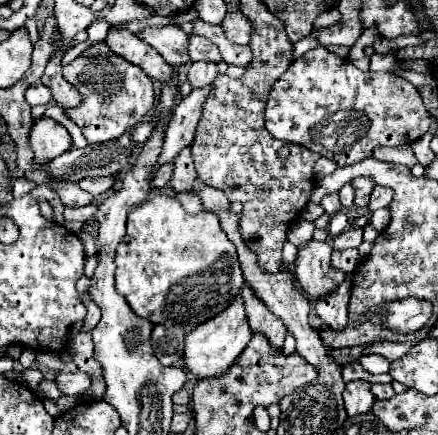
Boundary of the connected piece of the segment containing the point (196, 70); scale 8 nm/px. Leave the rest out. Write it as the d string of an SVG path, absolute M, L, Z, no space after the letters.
M192 62L188 72L188 82L192 84L192 88L204 88L212 84L216 76L218 76L218 70L214 62Z

